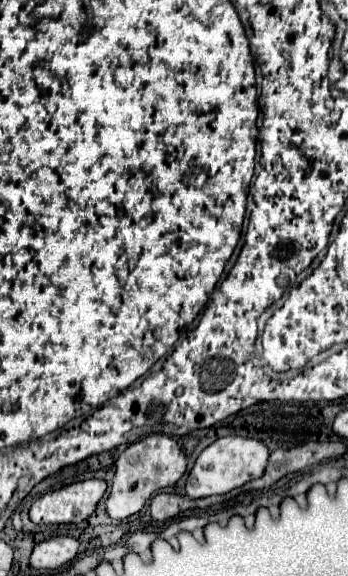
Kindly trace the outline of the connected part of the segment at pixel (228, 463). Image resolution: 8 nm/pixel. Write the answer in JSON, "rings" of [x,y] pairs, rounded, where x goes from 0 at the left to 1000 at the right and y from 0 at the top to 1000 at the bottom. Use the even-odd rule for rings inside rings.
{"rings":[[[647,757],[624,760],[606,774],[595,774],[560,799],[555,816],[543,819],[532,851],[543,865],[589,865],[612,858],[652,858],[670,847],[687,847],[721,833],[739,833],[761,823],[773,781],[756,767],[733,760],[698,757]]]}

